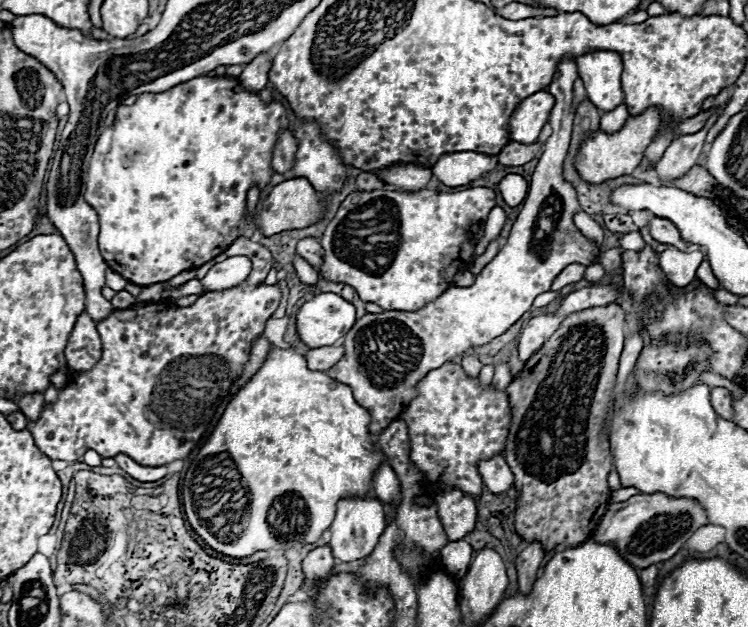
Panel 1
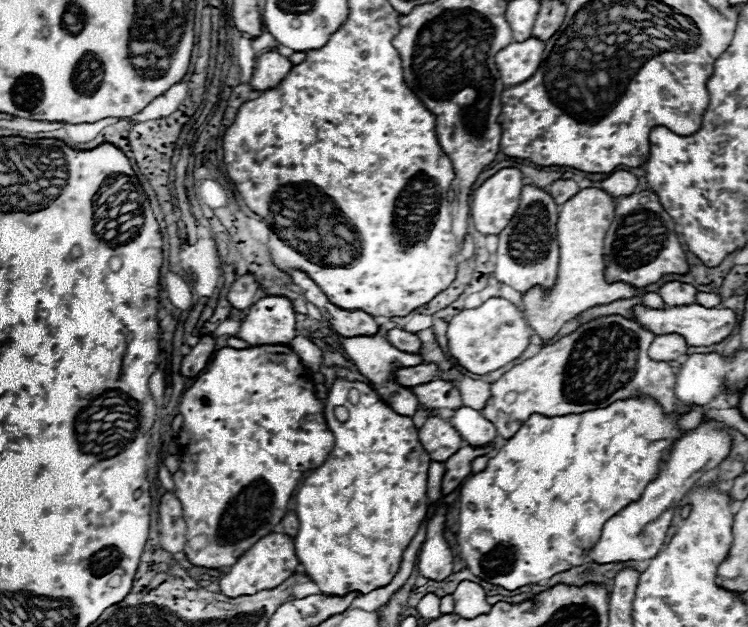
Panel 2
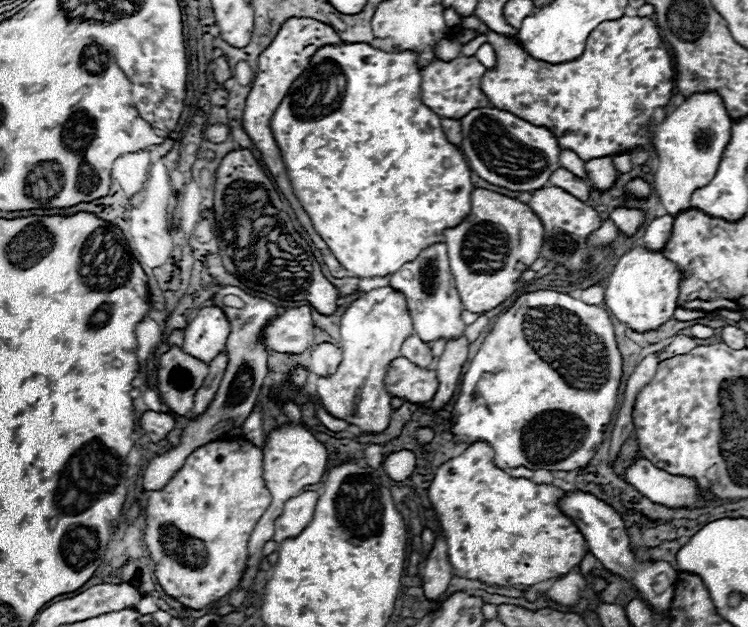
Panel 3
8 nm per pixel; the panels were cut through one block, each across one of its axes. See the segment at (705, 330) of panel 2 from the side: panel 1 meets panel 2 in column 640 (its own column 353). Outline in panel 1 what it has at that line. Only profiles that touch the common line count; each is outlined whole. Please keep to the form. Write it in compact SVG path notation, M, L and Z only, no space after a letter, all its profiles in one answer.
M324 292L308 300L296 316L296 326L302 342L310 348L334 344L356 322L354 306L334 292Z

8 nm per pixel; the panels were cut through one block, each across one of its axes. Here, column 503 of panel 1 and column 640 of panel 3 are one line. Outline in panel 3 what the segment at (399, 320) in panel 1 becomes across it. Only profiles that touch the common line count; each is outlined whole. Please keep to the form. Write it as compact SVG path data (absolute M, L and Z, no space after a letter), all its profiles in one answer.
M642 246L628 250L614 266L604 292L604 306L634 332L648 332L668 322L676 310L680 272L662 252L648 252Z

